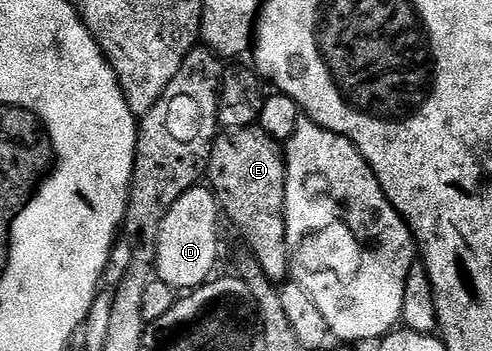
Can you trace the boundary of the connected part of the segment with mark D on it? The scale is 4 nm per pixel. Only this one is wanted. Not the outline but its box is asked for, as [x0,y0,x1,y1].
[156,186,219,293]

